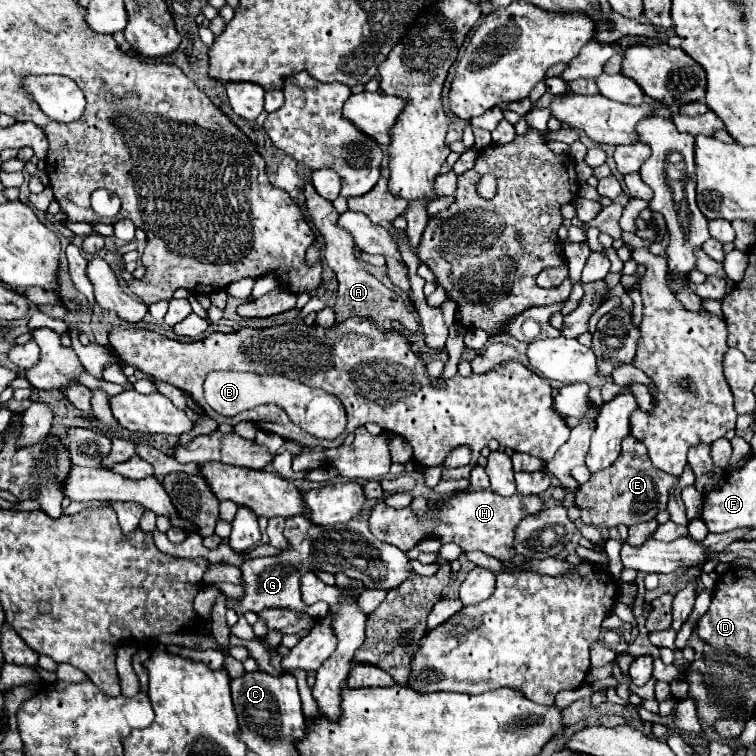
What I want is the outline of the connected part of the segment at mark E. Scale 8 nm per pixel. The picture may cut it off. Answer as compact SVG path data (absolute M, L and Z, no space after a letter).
M626 438L618 460L610 468L594 472L590 480L582 484L580 494L576 494L576 504L582 508L582 520L586 524L598 528L614 528L620 524L634 526L640 522L650 522L658 512L666 510L670 490L676 486L678 476L664 474L650 462L648 450L642 442L636 438Z

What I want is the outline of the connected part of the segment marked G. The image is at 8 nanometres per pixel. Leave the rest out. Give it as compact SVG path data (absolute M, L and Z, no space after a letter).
M294 516L286 520L284 536L288 540L288 550L280 550L276 556L264 556L246 560L240 570L244 578L244 598L240 602L230 602L228 606L234 608L238 614L248 610L260 612L266 608L288 608L294 612L306 613L313 618L324 618L329 612L325 602L317 602L306 606L300 597L300 578L306 572L330 572L342 570L350 578L358 578L364 582L366 588L384 588L392 590L404 582L408 570L412 568L408 562L406 552L398 550L392 544L380 542L376 536L370 534L368 522L354 518L344 526L320 526L308 520L308 516Z

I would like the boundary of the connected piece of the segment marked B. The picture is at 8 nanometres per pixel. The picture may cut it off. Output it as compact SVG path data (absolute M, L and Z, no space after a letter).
M212 372L206 376L204 394L206 394L206 402L218 414L224 416L236 416L260 404L274 402L286 410L286 414L294 424L298 424L302 430L306 430L308 434L320 440L334 440L346 430L346 410L334 394L328 394L318 388L308 388L284 376L260 376L250 372Z

